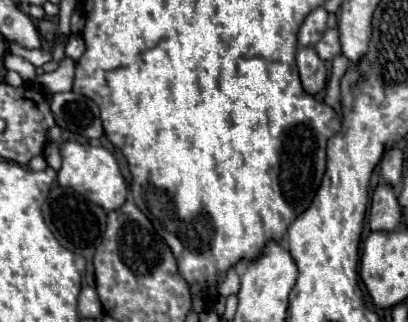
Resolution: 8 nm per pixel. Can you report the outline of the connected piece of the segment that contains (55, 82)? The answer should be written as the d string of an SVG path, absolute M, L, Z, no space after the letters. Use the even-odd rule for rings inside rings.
M64 56L58 64L58 68L50 74L36 76L36 84L46 92L46 94L56 94L56 92L70 92L72 82L74 82L74 66L76 62L68 56Z

